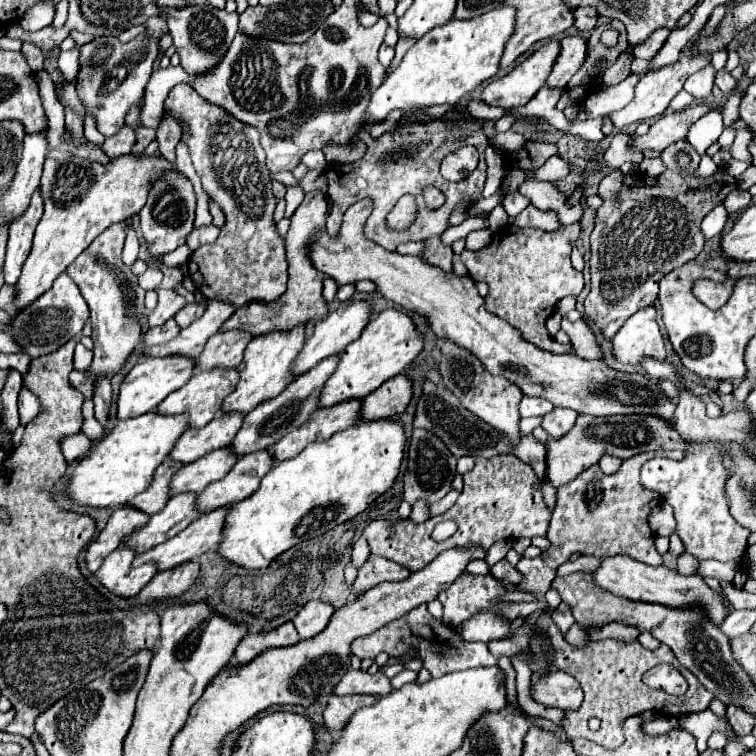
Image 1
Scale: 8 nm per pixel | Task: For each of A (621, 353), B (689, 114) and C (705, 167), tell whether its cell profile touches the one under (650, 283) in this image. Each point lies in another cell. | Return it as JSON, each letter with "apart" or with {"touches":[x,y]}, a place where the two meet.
{"A":{"touches":[629,317]},"B":{"touches":[673,142]},"C":{"touches":[702,177]}}

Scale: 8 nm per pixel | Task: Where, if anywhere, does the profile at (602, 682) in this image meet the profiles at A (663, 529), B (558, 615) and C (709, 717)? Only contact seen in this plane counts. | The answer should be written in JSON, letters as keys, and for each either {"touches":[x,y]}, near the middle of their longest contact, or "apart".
{"A":"apart","B":{"touches":[558,628]},"C":{"touches":[692,712]}}

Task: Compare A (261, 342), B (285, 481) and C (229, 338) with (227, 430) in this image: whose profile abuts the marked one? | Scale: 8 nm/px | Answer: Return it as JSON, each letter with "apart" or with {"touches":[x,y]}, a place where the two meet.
{"A":{"touches":[234,411]},"B":"apart","C":"apart"}

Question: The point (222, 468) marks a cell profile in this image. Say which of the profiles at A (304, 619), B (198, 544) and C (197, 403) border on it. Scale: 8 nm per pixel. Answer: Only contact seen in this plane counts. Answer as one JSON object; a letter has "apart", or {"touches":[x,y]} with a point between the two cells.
{"A":"apart","B":"apart","C":"apart"}

